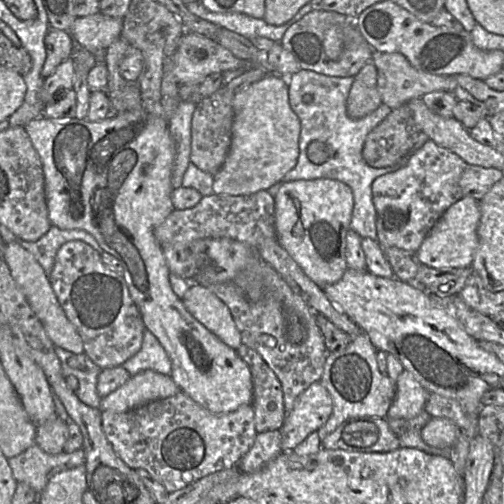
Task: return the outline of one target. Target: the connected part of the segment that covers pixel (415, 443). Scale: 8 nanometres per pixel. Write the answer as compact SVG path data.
M425 410L412 419L389 419L389 427L399 437L401 447L420 449L433 455L452 458L452 448L436 448L426 444L421 437L421 429L432 416Z

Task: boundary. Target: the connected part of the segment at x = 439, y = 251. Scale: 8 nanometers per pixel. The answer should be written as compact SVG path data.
M463 196L452 204L437 220L416 251L418 260L437 269L454 269L472 266L478 247L477 229L481 218L480 201Z

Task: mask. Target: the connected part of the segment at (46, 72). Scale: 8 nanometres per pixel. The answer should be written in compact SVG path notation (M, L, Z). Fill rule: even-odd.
M49 29L44 38L46 59L41 70L45 79L52 75L56 68L66 59L72 56L75 42L66 31Z

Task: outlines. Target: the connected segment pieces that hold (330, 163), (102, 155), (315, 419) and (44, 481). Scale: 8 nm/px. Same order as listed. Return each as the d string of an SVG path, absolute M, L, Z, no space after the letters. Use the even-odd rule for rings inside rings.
M303 69L288 77L289 104L300 120L299 156L296 165L284 175L282 182L329 178L345 183L351 188L354 200L350 230L362 238L376 240L377 215L371 185L377 177L406 165L413 152L408 152L395 165L384 168L373 168L365 162L362 148L366 136L390 113L391 108L381 103L377 109L362 118L350 118L346 102L353 78L331 77ZM306 94L313 96L310 103L303 102Z
M144 109L140 111L128 111L118 113L114 116L106 117L100 121L89 121L87 118L61 118L49 119L39 117L28 122L24 127L29 135L31 142L37 151L43 167L45 178L46 204L48 208L48 218L51 225L63 230L79 229L89 233L98 243L99 247L106 253L117 258L124 269L124 280L127 284L129 294L137 305L145 329L151 332L165 349L171 360L172 371L170 376L180 391L187 394L196 403L214 414L224 414L238 409L242 405L252 403L253 383L248 365L238 355L237 350L232 349L222 342L216 335L211 333L199 321L197 321L185 308L182 299L178 298L173 292L169 281L169 268L162 252L162 247L154 236L154 229L160 225L175 209L171 200L174 188L171 185L171 175L175 159L175 144L169 132L169 119L147 114Z
M321 382L312 383L296 399L281 428L281 447L292 451L308 435L324 425L333 410L331 395Z
M33 444L21 454L9 458L8 463L17 482L28 484L39 494L57 473L84 464L85 453L82 447L74 452L53 455Z

